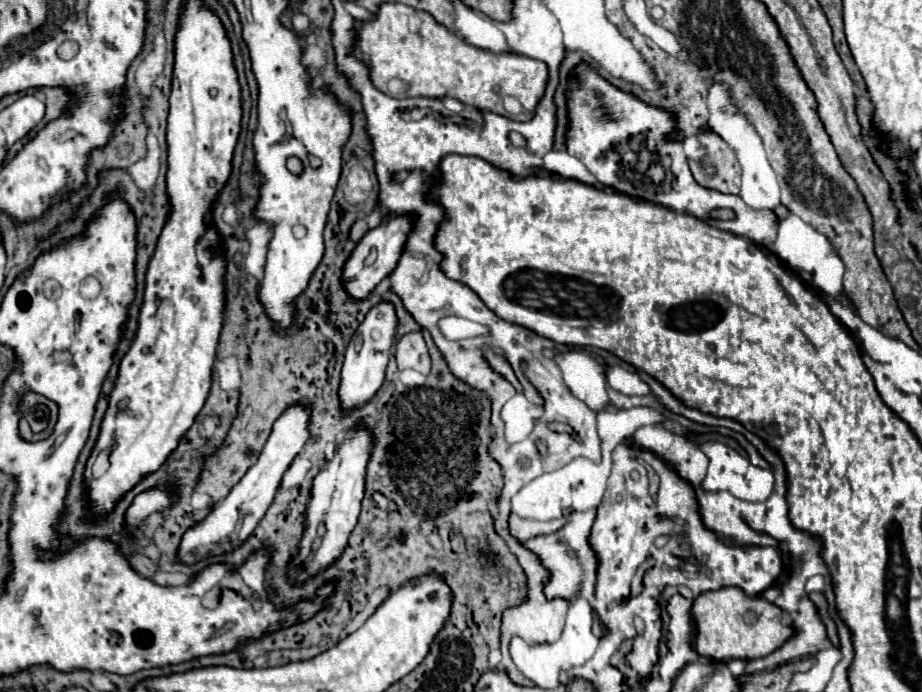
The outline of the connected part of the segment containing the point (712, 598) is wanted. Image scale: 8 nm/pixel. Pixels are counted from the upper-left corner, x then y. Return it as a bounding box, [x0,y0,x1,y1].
[692,586,790,660]

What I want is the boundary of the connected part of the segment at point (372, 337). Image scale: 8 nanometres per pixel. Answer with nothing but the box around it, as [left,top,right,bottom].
[340,300,398,410]

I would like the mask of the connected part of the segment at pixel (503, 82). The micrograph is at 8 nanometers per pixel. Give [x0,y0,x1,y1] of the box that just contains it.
[358,4,548,122]

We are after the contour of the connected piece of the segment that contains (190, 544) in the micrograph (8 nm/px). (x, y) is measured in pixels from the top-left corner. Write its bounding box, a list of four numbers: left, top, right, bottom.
[178,402,310,564]

